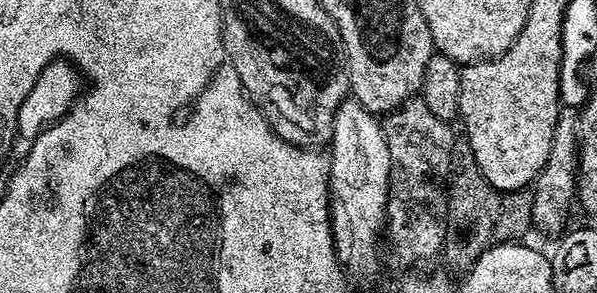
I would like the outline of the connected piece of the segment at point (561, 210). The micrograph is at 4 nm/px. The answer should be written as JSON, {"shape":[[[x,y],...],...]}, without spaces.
{"shape":[[[563,105],[556,120],[554,138],[551,140],[550,157],[546,166],[536,177],[531,191],[531,224],[522,243],[535,252],[543,252],[547,257],[556,253],[560,237],[566,230],[566,218],[570,202],[573,203],[576,193],[576,177],[579,175],[579,144],[577,142],[577,122],[579,109]]]}

